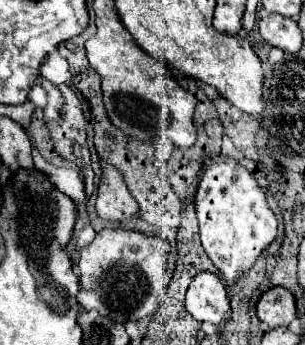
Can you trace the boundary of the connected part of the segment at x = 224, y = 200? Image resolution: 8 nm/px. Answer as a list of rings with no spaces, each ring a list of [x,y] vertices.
[[[207,154],[203,158],[195,192],[195,212],[201,228],[201,244],[229,286],[247,274],[261,252],[277,238],[279,222],[269,208],[265,190],[253,172],[229,156]]]

